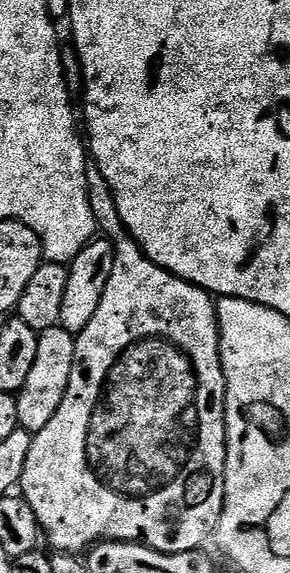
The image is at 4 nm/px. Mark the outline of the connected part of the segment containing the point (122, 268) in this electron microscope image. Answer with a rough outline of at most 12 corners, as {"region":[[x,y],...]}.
{"region":[[116,245],[18,491],[57,552],[203,548],[224,508],[209,292]]}

